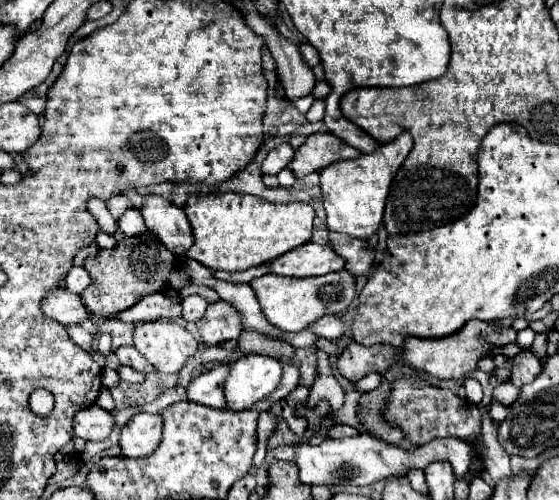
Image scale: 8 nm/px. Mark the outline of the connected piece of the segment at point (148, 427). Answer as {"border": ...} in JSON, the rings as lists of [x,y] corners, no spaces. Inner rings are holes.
{"border":[[[136,414],[120,430],[122,456],[142,458],[156,450],[162,438],[162,416],[160,414]]]}

